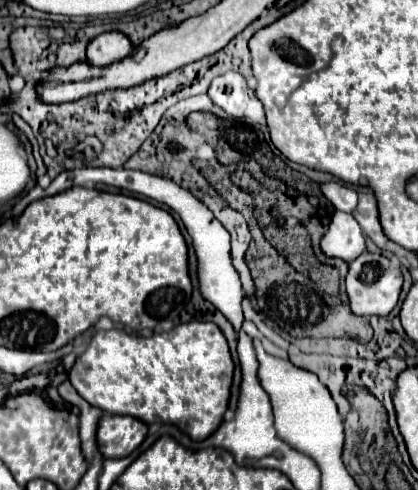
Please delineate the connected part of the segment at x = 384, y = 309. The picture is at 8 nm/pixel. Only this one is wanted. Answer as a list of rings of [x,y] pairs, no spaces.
[[[364,252],[356,260],[350,262],[346,276],[346,292],[348,300],[352,302],[352,312],[360,316],[388,316],[390,310],[396,306],[400,290],[402,290],[402,272],[400,268],[394,268],[388,258],[380,254],[368,254]]]

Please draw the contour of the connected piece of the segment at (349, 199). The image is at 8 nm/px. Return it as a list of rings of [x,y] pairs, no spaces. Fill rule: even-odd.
[[[324,182],[320,184],[322,194],[332,202],[332,206],[336,210],[342,212],[352,212],[352,208],[356,208],[356,192],[340,182]]]

